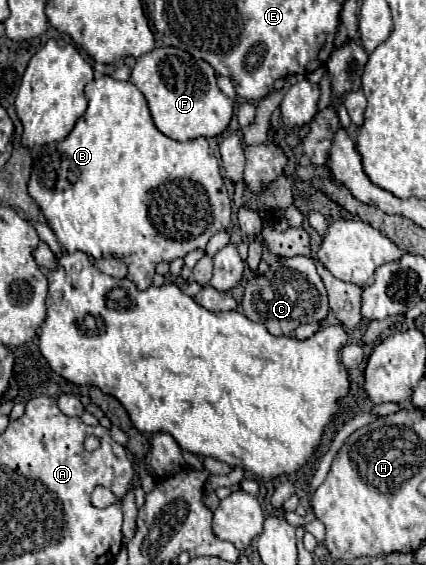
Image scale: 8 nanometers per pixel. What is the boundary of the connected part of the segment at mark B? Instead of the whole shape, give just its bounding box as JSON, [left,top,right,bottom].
[28,77,232,291]

